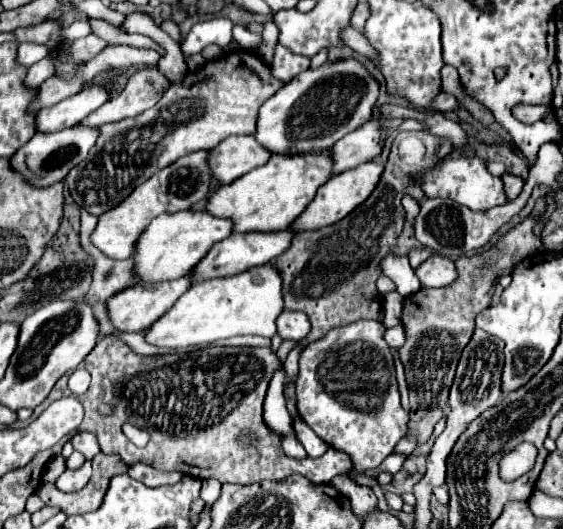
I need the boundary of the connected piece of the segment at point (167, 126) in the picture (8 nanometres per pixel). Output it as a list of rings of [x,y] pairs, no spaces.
[[[241,49],[223,59],[207,61],[199,71],[189,71],[183,85],[173,85],[161,101],[141,115],[105,123],[89,157],[65,177],[71,197],[91,215],[117,207],[139,183],[153,177],[165,165],[193,151],[209,151],[231,135],[253,135],[259,107],[283,87],[271,79],[269,65]]]

